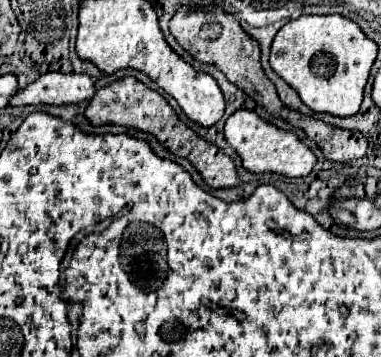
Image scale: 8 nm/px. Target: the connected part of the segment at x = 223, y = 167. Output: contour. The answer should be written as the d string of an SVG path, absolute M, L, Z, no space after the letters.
M134 76L118 80L110 86L100 88L94 98L90 100L84 116L90 124L102 126L102 124L116 124L116 126L128 126L134 130L142 130L146 134L152 134L166 150L170 150L176 156L182 156L194 164L194 168L202 174L204 182L212 188L234 188L240 184L240 178L236 174L234 162L230 156L226 156L220 148L206 142L204 138L196 136L186 124L182 124L176 116L176 112L170 108L170 104L152 88L138 82Z

